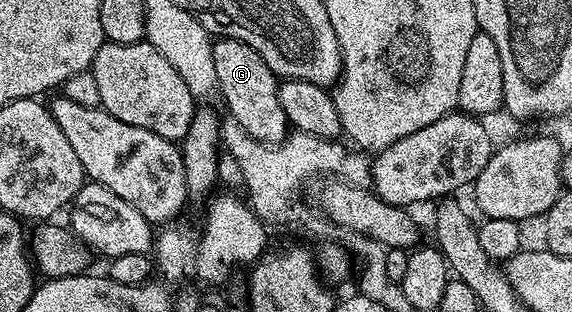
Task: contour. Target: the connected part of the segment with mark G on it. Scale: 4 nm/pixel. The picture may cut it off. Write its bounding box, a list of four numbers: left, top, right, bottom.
[213,36,290,144]

